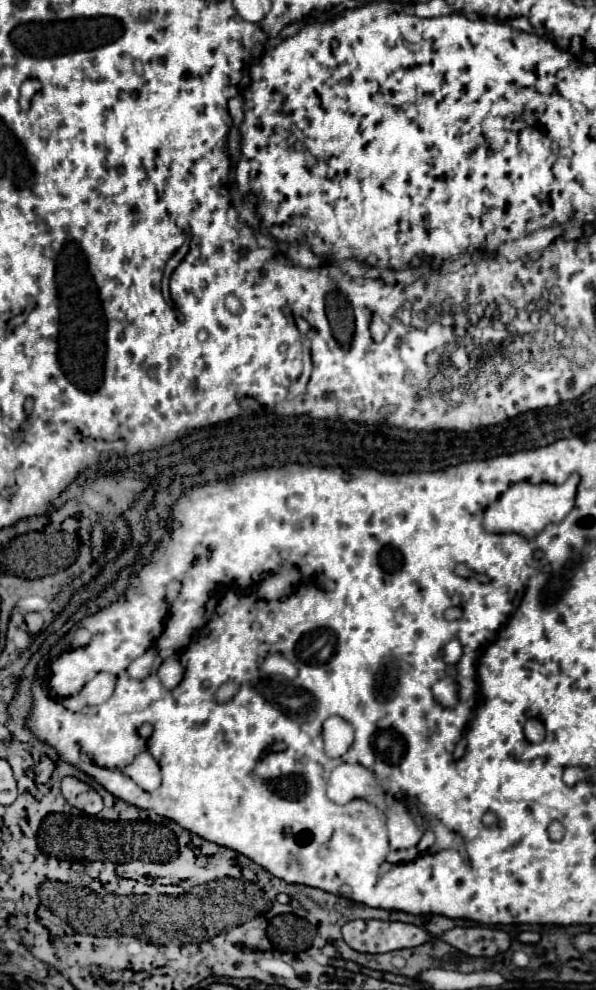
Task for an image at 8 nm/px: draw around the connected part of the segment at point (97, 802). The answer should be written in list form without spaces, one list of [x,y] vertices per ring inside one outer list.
[[[63,777],[61,793],[73,807],[85,811],[87,815],[97,815],[103,809],[101,795],[77,777]]]

